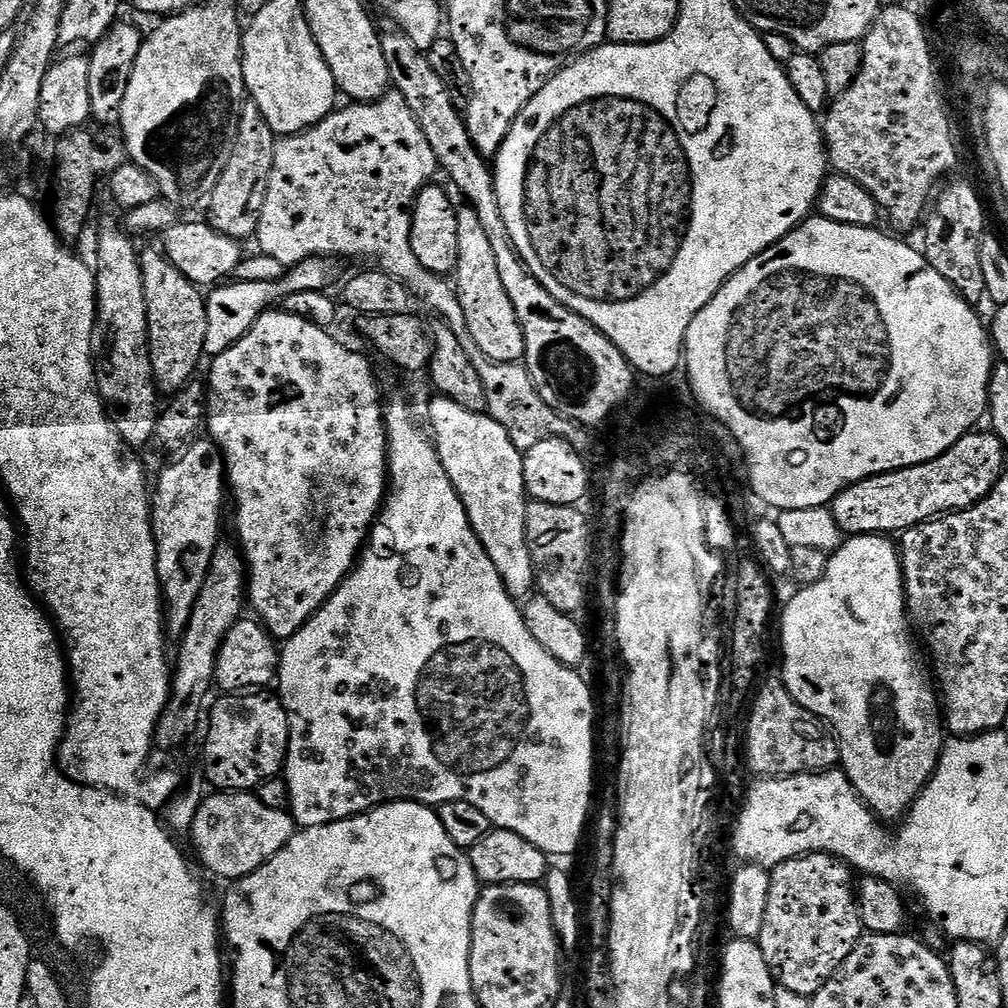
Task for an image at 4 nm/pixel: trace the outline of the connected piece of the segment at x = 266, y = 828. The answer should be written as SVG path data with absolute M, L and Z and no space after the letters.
M249 791L211 794L199 806L189 833L201 862L222 878L237 880L249 876L284 848L296 833L296 823L289 811L266 807Z

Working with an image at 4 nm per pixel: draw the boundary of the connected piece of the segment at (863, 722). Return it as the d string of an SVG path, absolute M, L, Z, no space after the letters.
M887 535L882 536L848 536L838 551L828 557L826 574L818 582L801 587L800 593L789 602L780 616L780 648L784 651L784 673L782 679L788 692L806 710L810 710L819 720L830 725L831 731L840 741L840 763L845 776L856 788L861 800L876 813L881 821L899 821L908 815L908 809L920 796L920 792L932 779L936 765L940 763L945 751L944 736L946 728L942 723L942 704L934 687L933 677L924 669L920 656L916 653L916 644L912 641L913 629L910 627L908 605L904 594L904 566L900 563L900 549L891 544Z

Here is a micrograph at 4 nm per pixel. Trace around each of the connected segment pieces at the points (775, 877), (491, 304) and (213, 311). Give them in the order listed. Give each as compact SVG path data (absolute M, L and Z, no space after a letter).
M811 852L809 856L795 856L786 862L782 862L777 868L771 869L769 878L769 897L766 901L766 914L762 921L761 934L758 939L763 956L766 957L766 966L770 966L772 976L779 987L786 990L794 990L794 994L802 994L813 997L822 985L830 979L834 971L834 960L832 964L832 952L837 952L837 957L843 958L848 955L853 944L865 935L864 923L860 921L860 907L856 904L856 888L854 880L854 869L851 864L840 860L837 856L831 856L829 852Z
M471 206L461 207L456 217L458 218L458 262L454 273L454 287L462 302L462 310L466 313L466 324L470 326L470 334L473 335L474 342L478 342L482 354L486 354L486 358L490 358L493 364L515 364L523 361L526 350L524 330L518 320L518 314L514 312L514 302L510 302L510 294L506 294L506 286L502 286L502 274L498 274L498 262L494 260L494 246L490 246L490 238Z
M315 256L300 264L291 265L281 280L274 282L224 282L207 293L209 330L206 352L209 357L220 356L227 348L234 346L258 322L263 312L275 309L288 295L300 291L323 292L328 288L336 268L331 259Z

